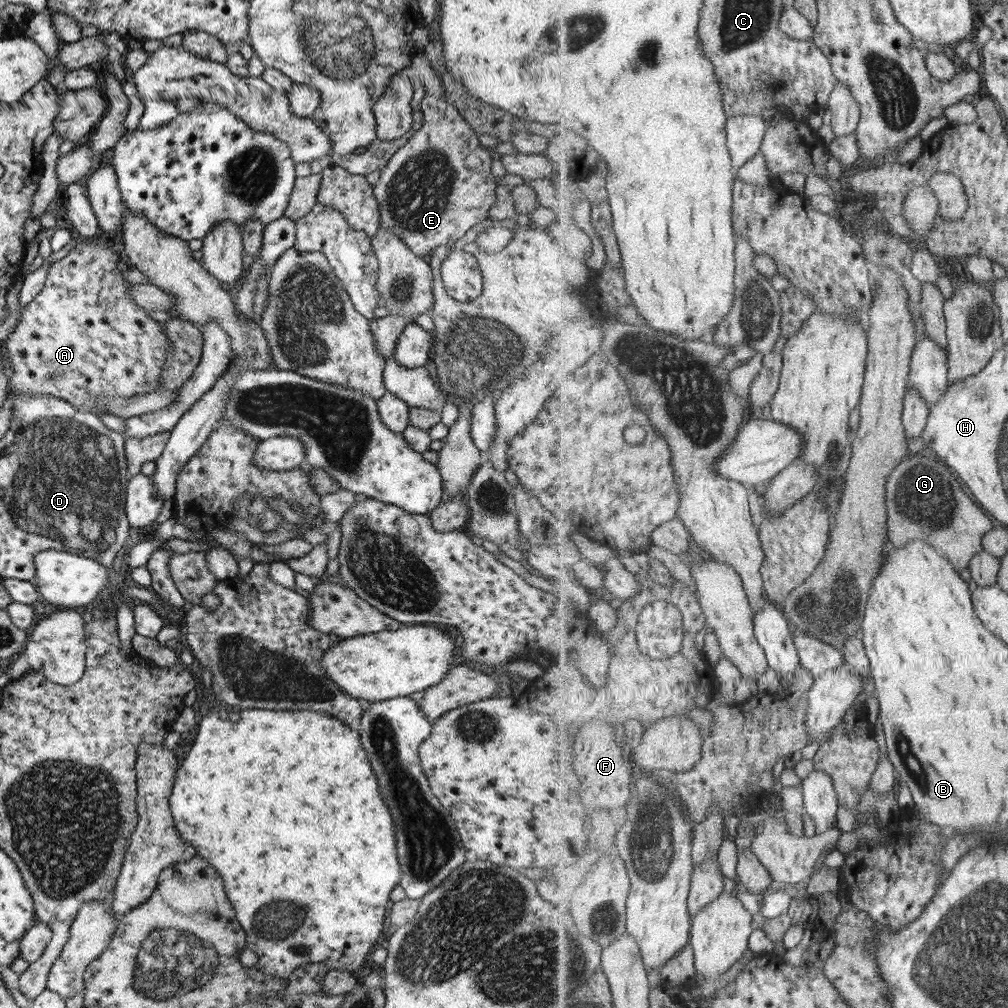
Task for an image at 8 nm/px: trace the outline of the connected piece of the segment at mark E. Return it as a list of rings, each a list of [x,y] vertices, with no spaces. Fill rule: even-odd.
[[[421,50],[414,51],[410,67],[417,72],[417,78],[425,89],[420,102],[422,123],[413,136],[389,157],[377,182],[372,185],[372,192],[379,207],[378,228],[385,228],[385,232],[399,237],[413,255],[423,257],[437,246],[451,247],[467,229],[485,218],[486,210],[494,202],[494,186],[489,153],[478,146],[477,136],[463,122],[464,118],[455,106],[447,102],[444,86]]]

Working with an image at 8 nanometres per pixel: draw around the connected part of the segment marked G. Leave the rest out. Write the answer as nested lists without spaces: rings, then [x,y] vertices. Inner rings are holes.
[[[906,457],[887,481],[888,502],[888,537],[889,545],[904,547],[911,540],[925,539],[943,551],[943,554],[956,566],[959,572],[970,568],[972,558],[984,549],[984,536],[993,528],[993,520],[985,514],[982,506],[977,506],[967,494],[967,485],[959,476],[953,474],[952,468],[944,461],[937,462],[931,458]]]

